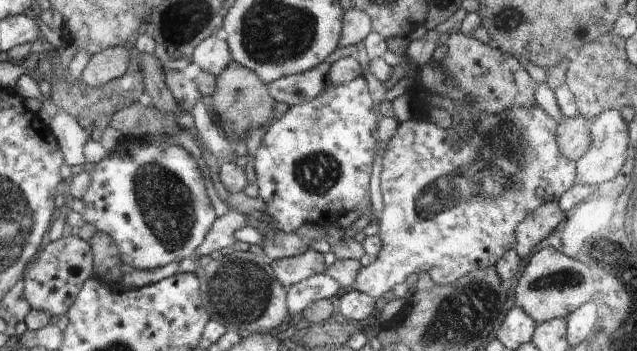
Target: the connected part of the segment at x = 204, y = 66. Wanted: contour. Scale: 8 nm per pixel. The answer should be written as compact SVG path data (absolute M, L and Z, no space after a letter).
M212 34L201 41L195 49L192 62L200 67L201 71L212 74L216 79L230 64L230 52L226 40L218 39Z

